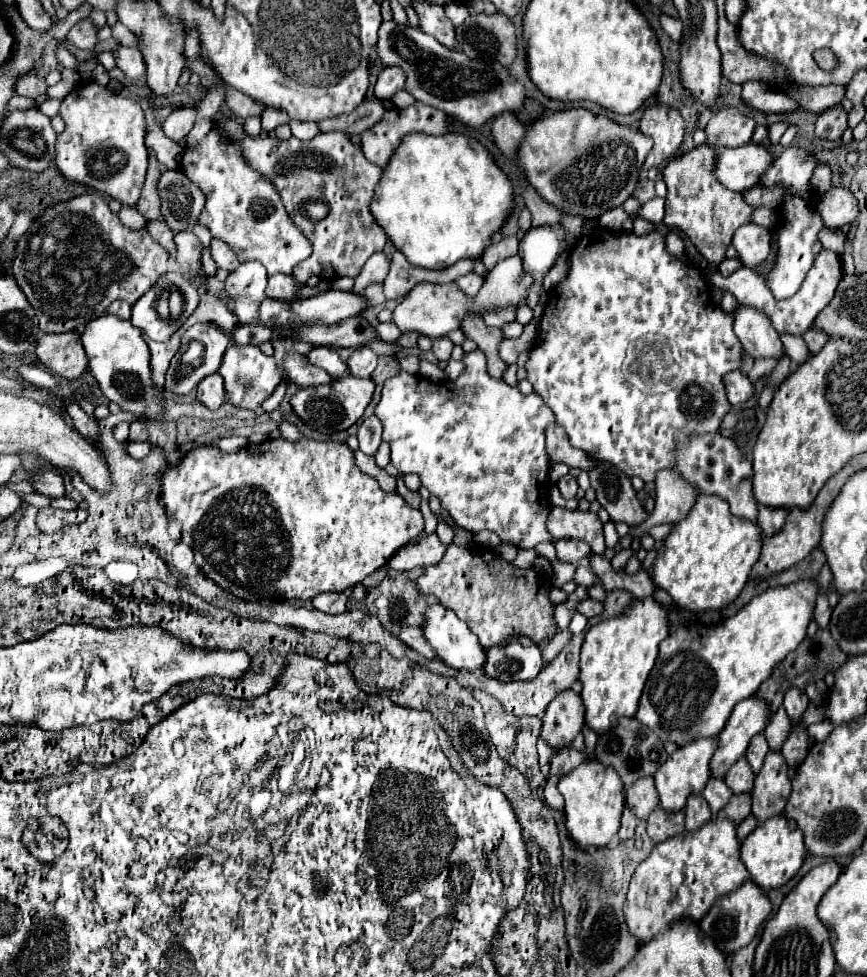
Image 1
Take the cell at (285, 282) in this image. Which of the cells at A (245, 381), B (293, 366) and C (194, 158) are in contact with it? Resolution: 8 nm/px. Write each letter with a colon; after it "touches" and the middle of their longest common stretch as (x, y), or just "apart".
A: apart
B: apart
C: touches (281, 273)

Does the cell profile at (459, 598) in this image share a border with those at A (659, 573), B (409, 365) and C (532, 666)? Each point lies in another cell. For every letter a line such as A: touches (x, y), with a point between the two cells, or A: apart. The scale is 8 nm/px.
A: apart
B: apart
C: touches (514, 637)

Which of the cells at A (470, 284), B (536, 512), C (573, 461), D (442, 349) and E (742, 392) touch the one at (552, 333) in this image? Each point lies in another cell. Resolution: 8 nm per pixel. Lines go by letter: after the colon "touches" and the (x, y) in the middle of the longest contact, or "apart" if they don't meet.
A: apart
B: touches (546, 405)
C: touches (569, 440)
D: apart
E: touches (724, 388)

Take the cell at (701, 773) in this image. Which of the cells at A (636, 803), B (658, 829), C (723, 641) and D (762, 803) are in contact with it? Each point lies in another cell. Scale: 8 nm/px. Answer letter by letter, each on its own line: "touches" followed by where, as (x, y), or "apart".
A: touches (656, 790)
B: touches (668, 809)
C: touches (696, 739)
D: apart

